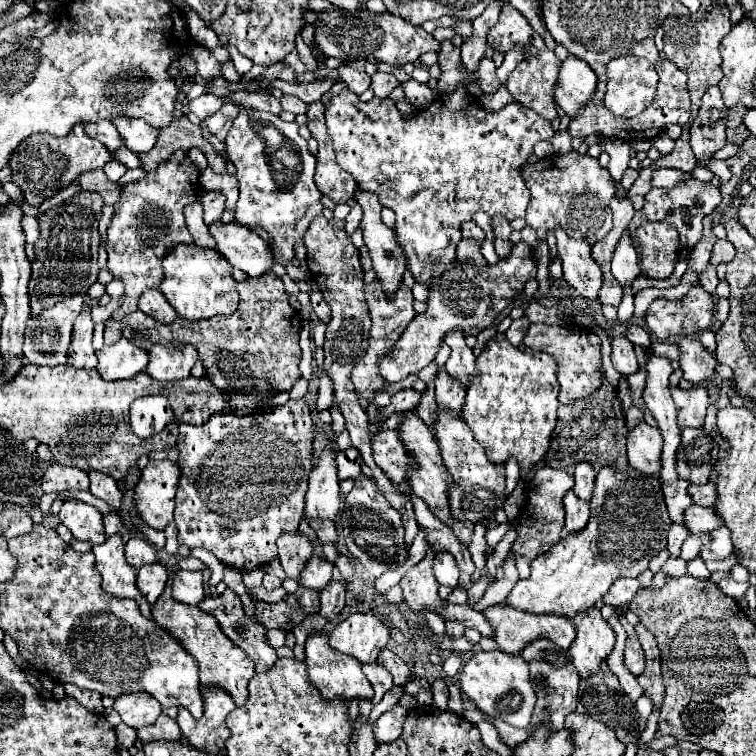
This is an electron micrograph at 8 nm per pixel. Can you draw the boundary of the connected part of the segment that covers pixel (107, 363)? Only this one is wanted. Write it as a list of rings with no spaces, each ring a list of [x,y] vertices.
[[[124,336],[112,346],[100,348],[96,356],[98,372],[104,380],[130,380],[148,366],[148,352]]]

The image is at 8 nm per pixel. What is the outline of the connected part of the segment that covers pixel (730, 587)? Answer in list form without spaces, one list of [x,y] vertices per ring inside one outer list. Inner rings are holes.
[[[720,582],[720,590],[726,592],[728,596],[740,600],[744,596],[744,592],[748,590],[748,582]]]

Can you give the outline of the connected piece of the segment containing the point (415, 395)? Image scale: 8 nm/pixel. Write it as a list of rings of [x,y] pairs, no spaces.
[[[414,388],[400,390],[398,394],[392,396],[390,406],[386,406],[386,408],[380,410],[380,418],[386,418],[386,416],[390,416],[390,414],[394,414],[394,412],[404,412],[404,410],[416,408],[416,406],[420,404],[422,396],[424,396],[424,392],[418,392],[418,390],[414,390]]]

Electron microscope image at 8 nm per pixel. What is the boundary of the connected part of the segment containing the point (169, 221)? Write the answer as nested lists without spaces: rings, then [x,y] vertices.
[[[178,150],[167,161],[159,164],[156,172],[148,172],[146,178],[126,184],[124,196],[118,204],[114,204],[114,216],[112,216],[112,222],[108,224],[108,246],[106,246],[108,268],[126,286],[126,292],[122,296],[122,306],[118,312],[112,314],[112,318],[120,320],[120,316],[136,312],[138,310],[138,298],[142,296],[142,292],[146,288],[158,288],[162,278],[164,278],[164,272],[160,268],[162,256],[166,256],[176,244],[190,244],[192,242],[192,234],[186,230],[182,210],[184,210],[184,206],[192,204],[196,200],[196,196],[200,194],[199,174],[200,171],[192,164],[187,152]]]

